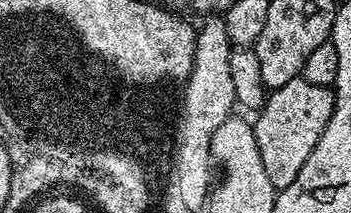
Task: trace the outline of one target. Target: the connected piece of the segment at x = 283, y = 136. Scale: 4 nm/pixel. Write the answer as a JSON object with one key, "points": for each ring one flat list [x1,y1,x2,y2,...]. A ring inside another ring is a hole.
{"points":[[300,75,267,96,252,126,264,172,275,191,288,187,288,183,300,175,300,167,304,167,308,155,312,155,312,147,320,143,320,135,324,135,333,110,333,92,325,85,308,83]]}

